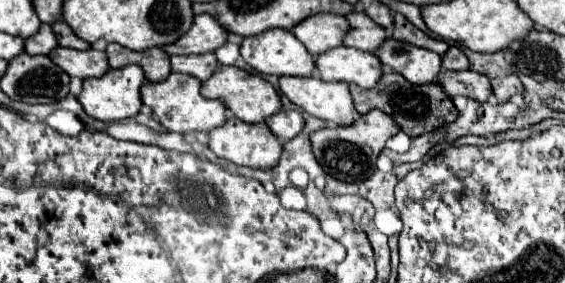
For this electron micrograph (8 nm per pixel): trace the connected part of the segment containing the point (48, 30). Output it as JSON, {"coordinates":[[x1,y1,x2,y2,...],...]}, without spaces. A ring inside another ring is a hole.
{"coordinates":[[40,25,38,33,24,39,24,51,30,53,30,55,48,55,54,47,56,47,56,37,52,33,52,27,50,25]]}

